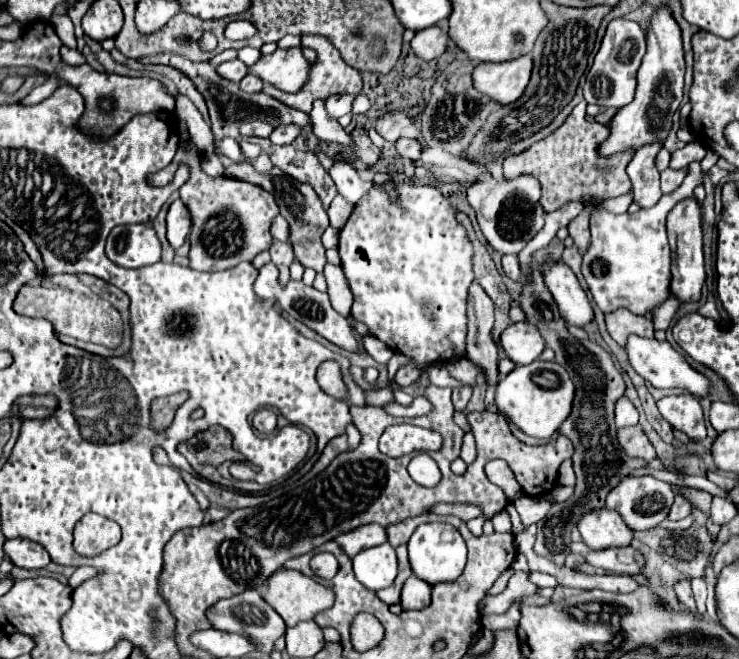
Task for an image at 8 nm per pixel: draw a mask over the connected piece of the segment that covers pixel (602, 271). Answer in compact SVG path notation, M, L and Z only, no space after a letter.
M692 162L682 186L672 194L664 194L656 206L638 210L636 214L598 212L590 218L590 246L582 258L582 274L594 302L604 314L620 306L626 306L636 314L646 314L666 300L670 286L670 246L666 238L666 214L678 200L692 196L694 188L702 184L702 178L704 176L700 162Z

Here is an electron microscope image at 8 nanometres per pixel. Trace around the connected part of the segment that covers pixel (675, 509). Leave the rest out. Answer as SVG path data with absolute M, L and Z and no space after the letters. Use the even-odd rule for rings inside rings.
M676 496L674 498L674 504L672 504L672 508L670 508L670 514L668 514L668 518L670 520L682 520L682 518L686 518L688 514L690 514L690 502L686 500L686 498L682 498L682 496Z

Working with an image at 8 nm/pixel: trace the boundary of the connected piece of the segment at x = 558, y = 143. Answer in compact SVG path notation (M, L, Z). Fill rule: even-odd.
M580 102L556 132L532 144L526 152L508 156L504 160L504 178L512 180L522 174L532 174L538 178L542 188L540 206L544 208L546 214L558 210L568 202L582 202L582 204L602 202L606 198L632 192L632 182L626 174L626 166L634 158L634 152L624 150L612 154L610 158L602 156L600 144L608 140L610 128L598 122L590 124L586 122L584 116L586 116L586 102Z

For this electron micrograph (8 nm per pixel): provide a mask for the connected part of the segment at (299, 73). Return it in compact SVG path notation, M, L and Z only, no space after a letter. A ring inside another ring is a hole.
M278 48L274 54L260 56L260 60L248 68L248 74L258 76L262 82L284 92L298 92L308 78L308 68L310 62L304 60L300 48Z

